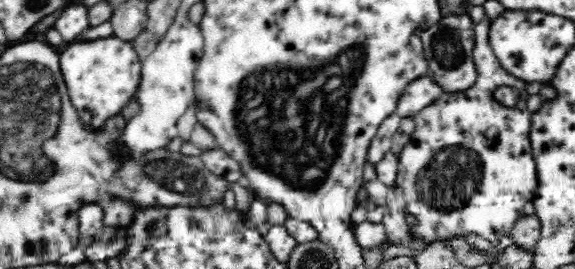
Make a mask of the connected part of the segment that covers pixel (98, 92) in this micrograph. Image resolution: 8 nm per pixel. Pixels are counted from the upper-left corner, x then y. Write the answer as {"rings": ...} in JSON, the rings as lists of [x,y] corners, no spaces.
{"rings":[[[114,35],[89,43],[69,45],[61,53],[61,71],[71,103],[83,124],[93,129],[103,127],[109,117],[119,115],[131,99],[136,99],[141,83],[141,68],[141,58],[133,42]]]}

